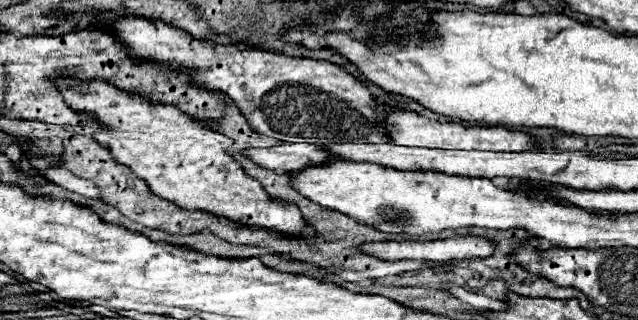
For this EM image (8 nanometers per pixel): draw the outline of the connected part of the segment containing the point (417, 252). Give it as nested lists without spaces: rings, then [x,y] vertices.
[[[468,235],[468,237],[450,237],[450,239],[438,239],[438,241],[382,241],[382,243],[364,243],[358,247],[360,253],[372,255],[382,261],[402,261],[402,259],[416,259],[416,261],[432,261],[436,265],[446,265],[454,261],[464,261],[464,259],[486,259],[494,253],[494,243]]]

